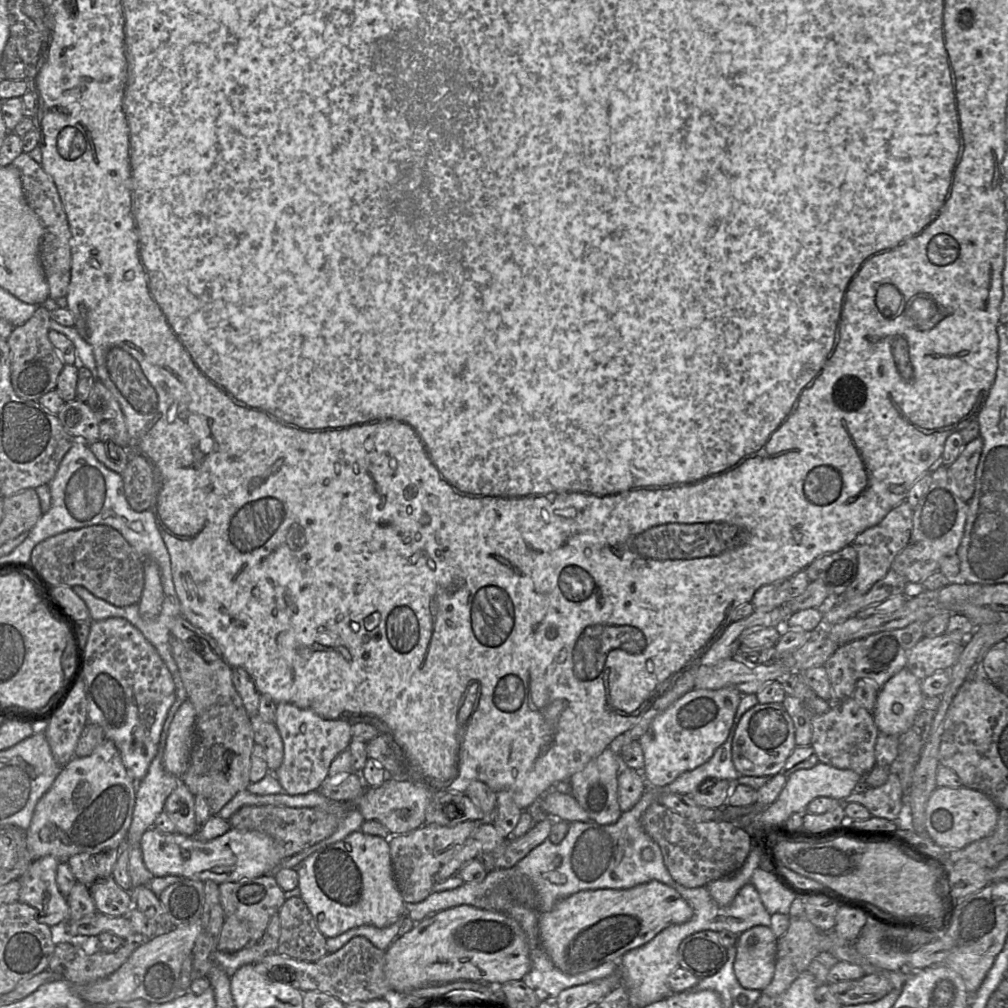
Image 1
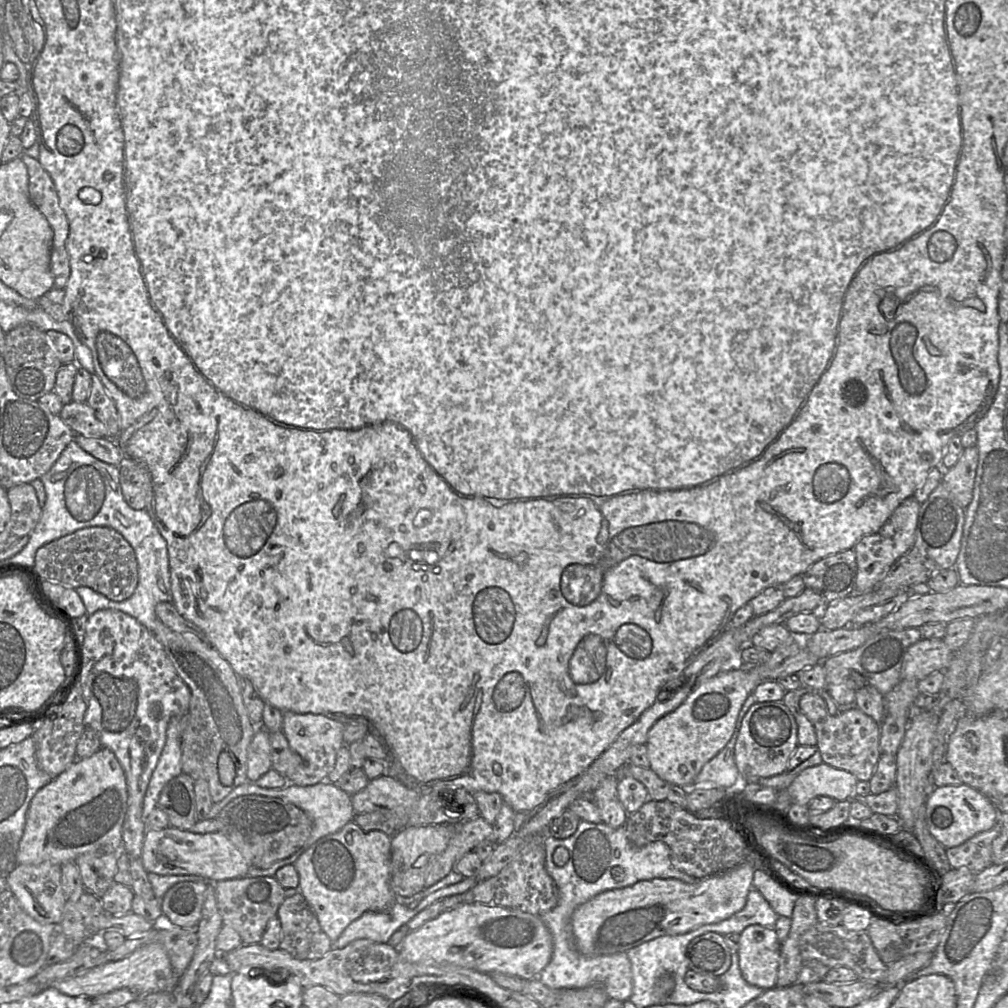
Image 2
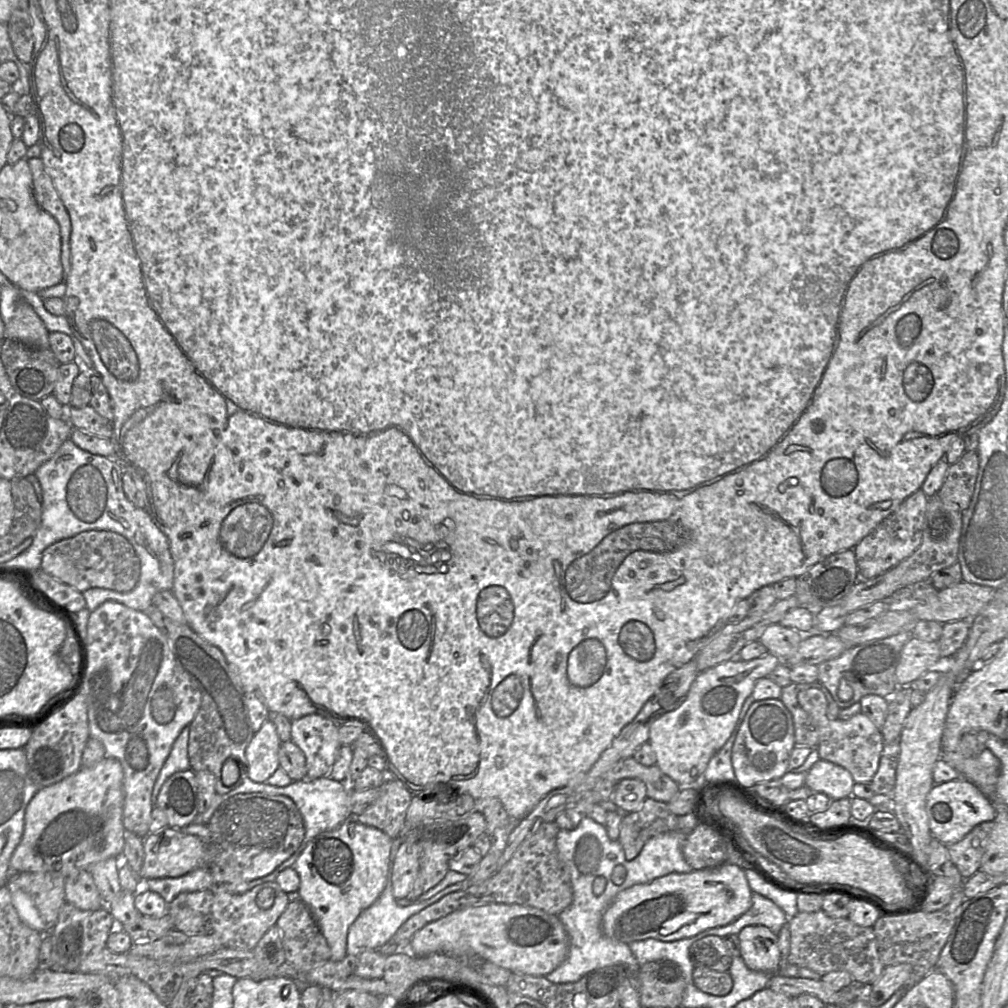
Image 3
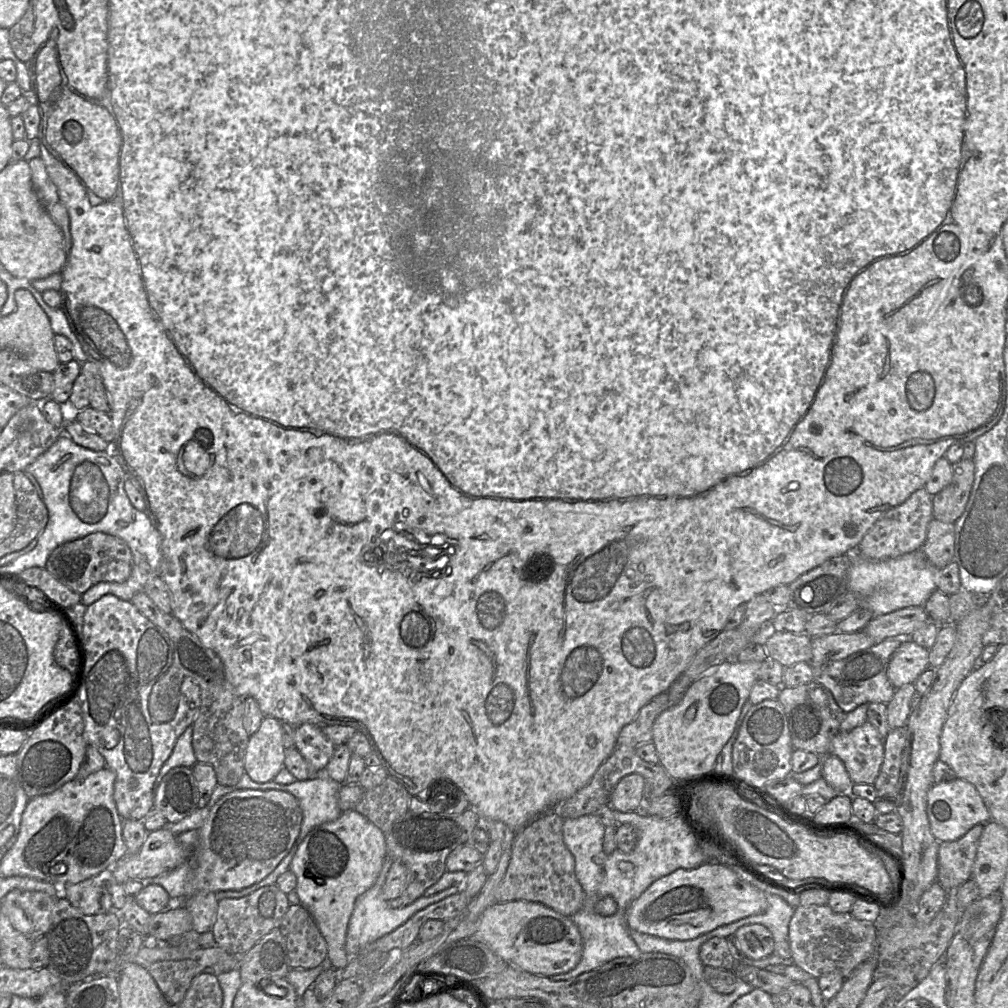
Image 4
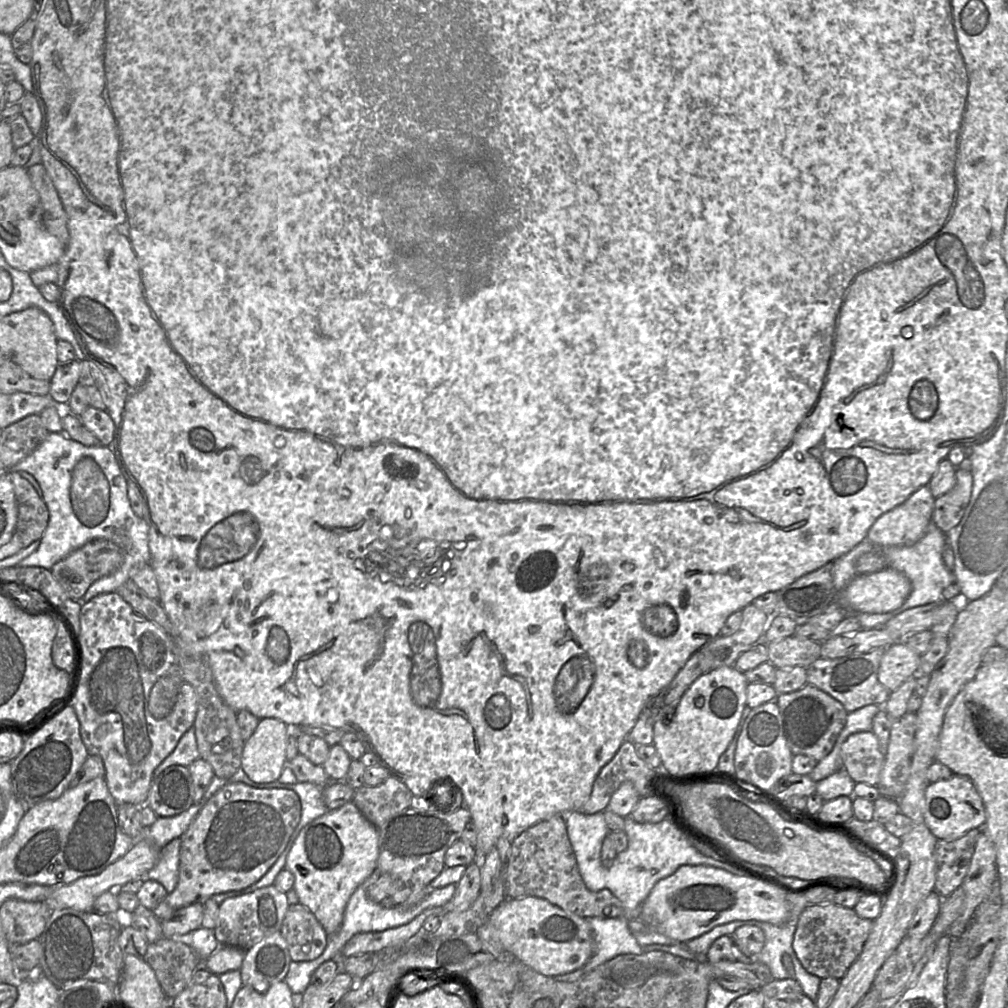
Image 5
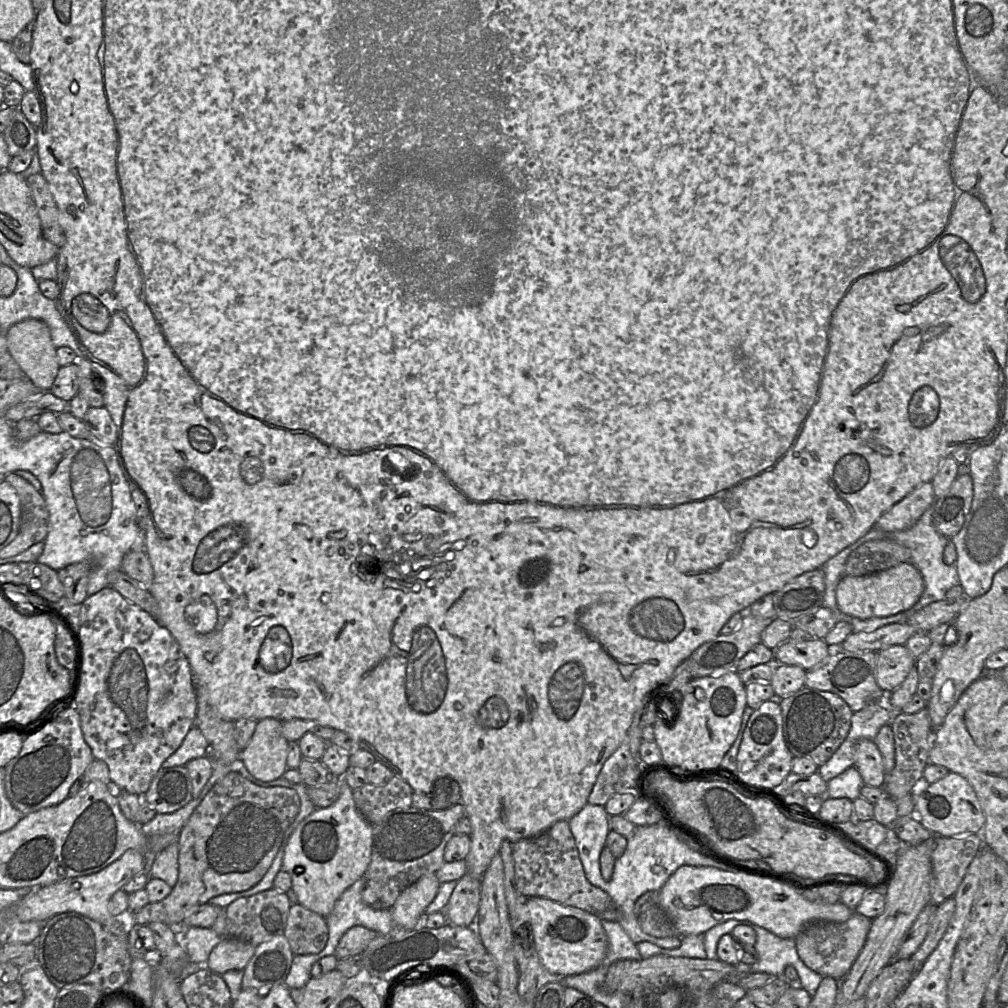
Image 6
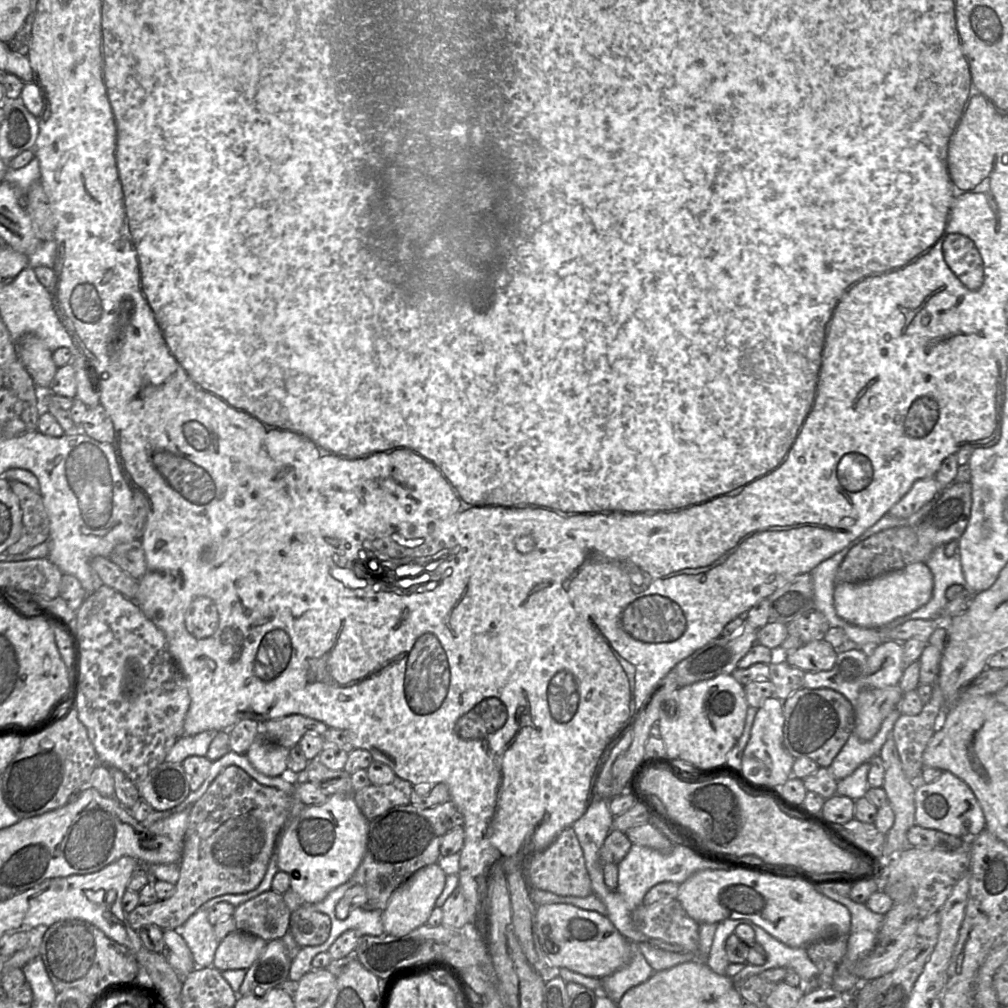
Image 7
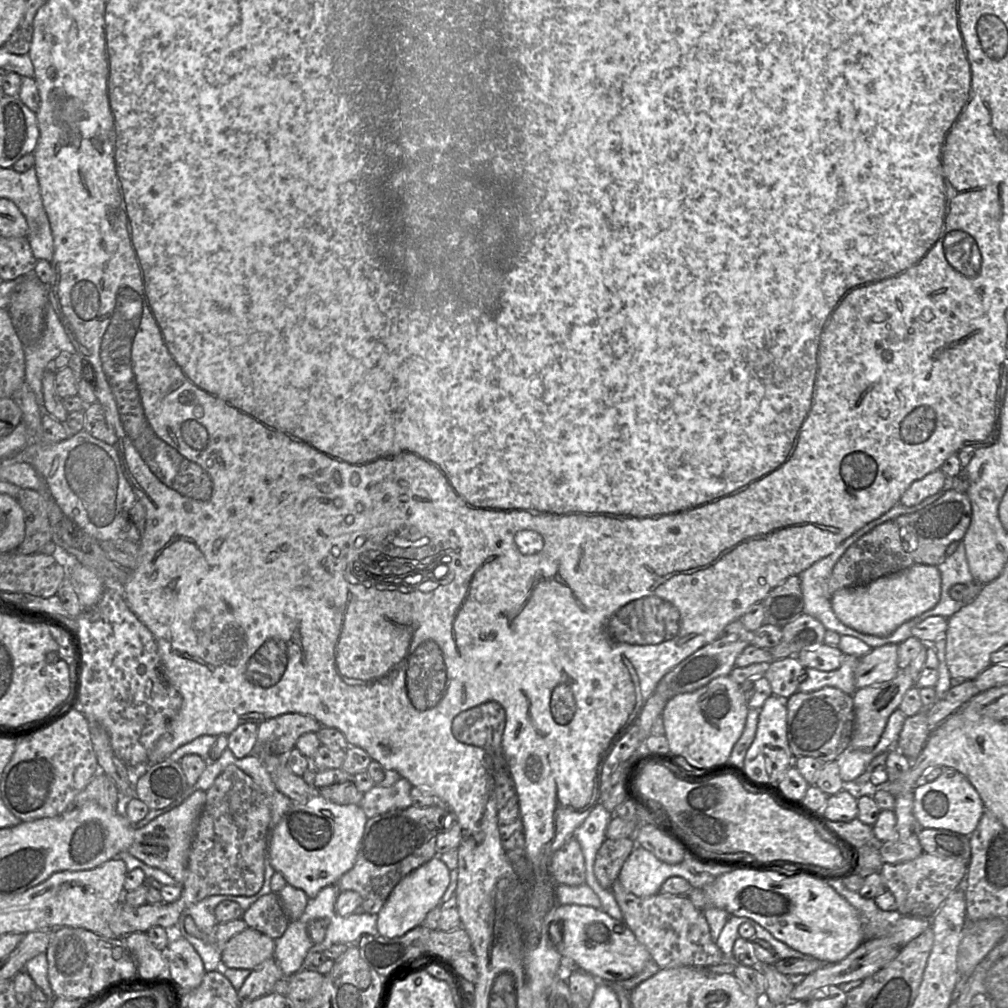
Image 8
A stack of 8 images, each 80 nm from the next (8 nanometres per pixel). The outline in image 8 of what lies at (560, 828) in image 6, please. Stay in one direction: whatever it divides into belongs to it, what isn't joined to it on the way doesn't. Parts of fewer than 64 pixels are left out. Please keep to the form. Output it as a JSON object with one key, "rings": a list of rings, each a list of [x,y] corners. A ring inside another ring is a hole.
{"rings":[[[575,837],[570,838],[551,859],[550,873],[558,885],[585,884],[586,869],[581,846]]]}

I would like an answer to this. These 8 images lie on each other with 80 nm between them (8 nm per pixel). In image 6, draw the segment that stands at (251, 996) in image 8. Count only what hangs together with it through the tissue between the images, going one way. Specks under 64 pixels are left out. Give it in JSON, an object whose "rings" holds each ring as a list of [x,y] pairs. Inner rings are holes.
{"rings":[[[278,935],[256,946],[255,953],[243,969],[243,989],[267,995],[274,985],[284,984],[294,954],[284,935]]]}

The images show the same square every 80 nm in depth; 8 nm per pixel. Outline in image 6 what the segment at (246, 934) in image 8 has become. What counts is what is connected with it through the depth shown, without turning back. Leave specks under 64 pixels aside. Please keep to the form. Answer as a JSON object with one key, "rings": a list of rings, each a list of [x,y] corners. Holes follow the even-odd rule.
{"rings":[[[222,937],[221,942],[211,951],[206,967],[222,975],[230,970],[243,970],[255,953],[256,946],[234,937]]]}

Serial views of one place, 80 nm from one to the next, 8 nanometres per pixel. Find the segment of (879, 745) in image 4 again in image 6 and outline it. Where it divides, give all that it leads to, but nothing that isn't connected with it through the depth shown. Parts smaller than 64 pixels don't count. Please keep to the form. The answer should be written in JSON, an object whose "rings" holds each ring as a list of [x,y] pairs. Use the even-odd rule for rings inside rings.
{"rings":[[[860,739],[856,742],[853,766],[859,771],[865,785],[883,787],[883,758],[874,740]]]}

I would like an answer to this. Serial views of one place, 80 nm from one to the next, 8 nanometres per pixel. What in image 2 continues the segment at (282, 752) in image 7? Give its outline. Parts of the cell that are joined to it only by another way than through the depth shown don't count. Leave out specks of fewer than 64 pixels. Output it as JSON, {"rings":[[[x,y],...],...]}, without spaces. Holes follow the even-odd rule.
{"rings":[[[257,726],[247,754],[247,777],[255,782],[272,769],[270,732]]]}

